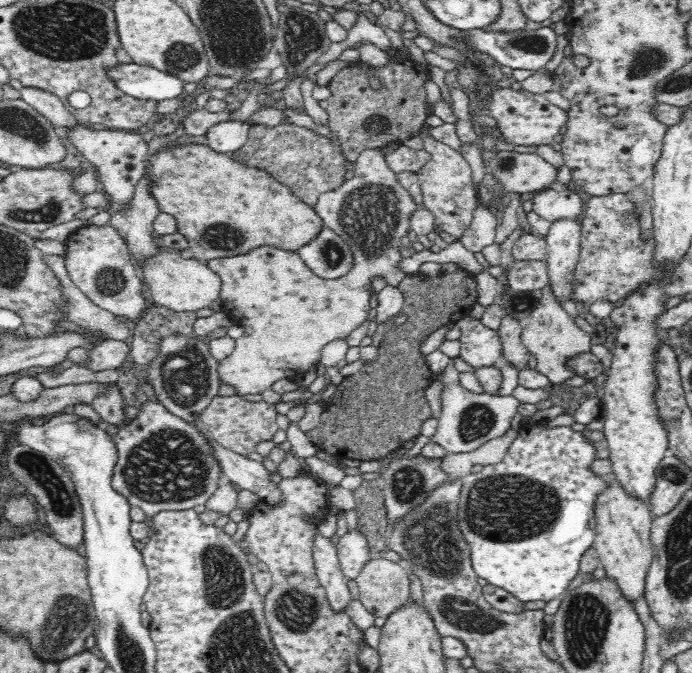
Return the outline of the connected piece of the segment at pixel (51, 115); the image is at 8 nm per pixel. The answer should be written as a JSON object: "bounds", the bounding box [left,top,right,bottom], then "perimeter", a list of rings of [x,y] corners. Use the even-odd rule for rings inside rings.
{"bounds":[22,88,79,131],"perimeter":[[[22,88],[22,98],[26,104],[34,107],[42,116],[45,116],[59,131],[71,129],[79,123],[77,118],[66,108],[58,96],[39,90],[38,88]]]}

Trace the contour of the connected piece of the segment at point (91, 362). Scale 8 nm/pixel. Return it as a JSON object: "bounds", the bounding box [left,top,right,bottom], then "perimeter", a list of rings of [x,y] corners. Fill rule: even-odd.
{"bounds":[85,338,129,372],"perimeter":[[[106,338],[90,350],[85,366],[94,372],[118,369],[128,356],[129,348],[124,341]]]}

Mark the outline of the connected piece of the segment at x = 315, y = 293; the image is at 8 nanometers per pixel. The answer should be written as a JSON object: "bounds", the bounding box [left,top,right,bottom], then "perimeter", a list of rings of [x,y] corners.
{"bounds":[206,148,420,397],"perimeter":[[[380,148],[364,149],[353,166],[353,178],[328,193],[322,193],[313,206],[317,215],[324,220],[324,224],[340,233],[350,245],[354,264],[348,274],[337,279],[320,278],[304,266],[297,251],[282,250],[270,245],[253,248],[241,255],[206,261],[208,268],[220,276],[222,310],[234,324],[244,327],[244,334],[235,340],[232,353],[217,366],[219,379],[223,384],[232,386],[236,395],[242,397],[244,394],[260,394],[282,378],[300,381],[303,374],[319,362],[324,346],[333,340],[345,339],[374,311],[374,308],[370,307],[370,286],[374,276],[383,276],[387,285],[399,287],[408,275],[398,269],[398,263],[403,259],[398,248],[402,246],[400,238],[411,230],[411,214],[420,206],[400,184],[396,173],[388,167],[382,151]]]}

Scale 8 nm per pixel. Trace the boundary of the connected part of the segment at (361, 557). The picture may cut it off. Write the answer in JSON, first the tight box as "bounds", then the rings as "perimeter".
{"bounds":[337,529,373,580],"perimeter":[[[356,529],[340,538],[337,545],[340,569],[348,580],[356,579],[362,568],[373,558],[368,553],[367,539]]]}

